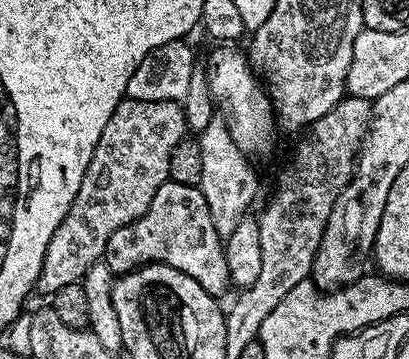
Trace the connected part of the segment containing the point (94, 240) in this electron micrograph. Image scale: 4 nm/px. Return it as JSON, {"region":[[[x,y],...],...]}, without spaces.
{"region":[[[129,101],[120,102],[120,106],[110,115],[110,123],[102,131],[102,139],[98,139],[98,147],[94,147],[94,155],[84,172],[82,187],[70,207],[70,211],[58,223],[58,231],[50,239],[44,256],[44,266],[36,280],[35,292],[51,295],[62,291],[62,287],[70,287],[75,281],[83,282],[88,268],[97,264],[106,251],[106,239],[118,231],[118,227],[126,227],[134,223],[150,207],[154,195],[158,195],[158,187],[170,178],[170,155],[174,155],[174,147],[185,140],[189,132],[183,108],[175,101]]]}

